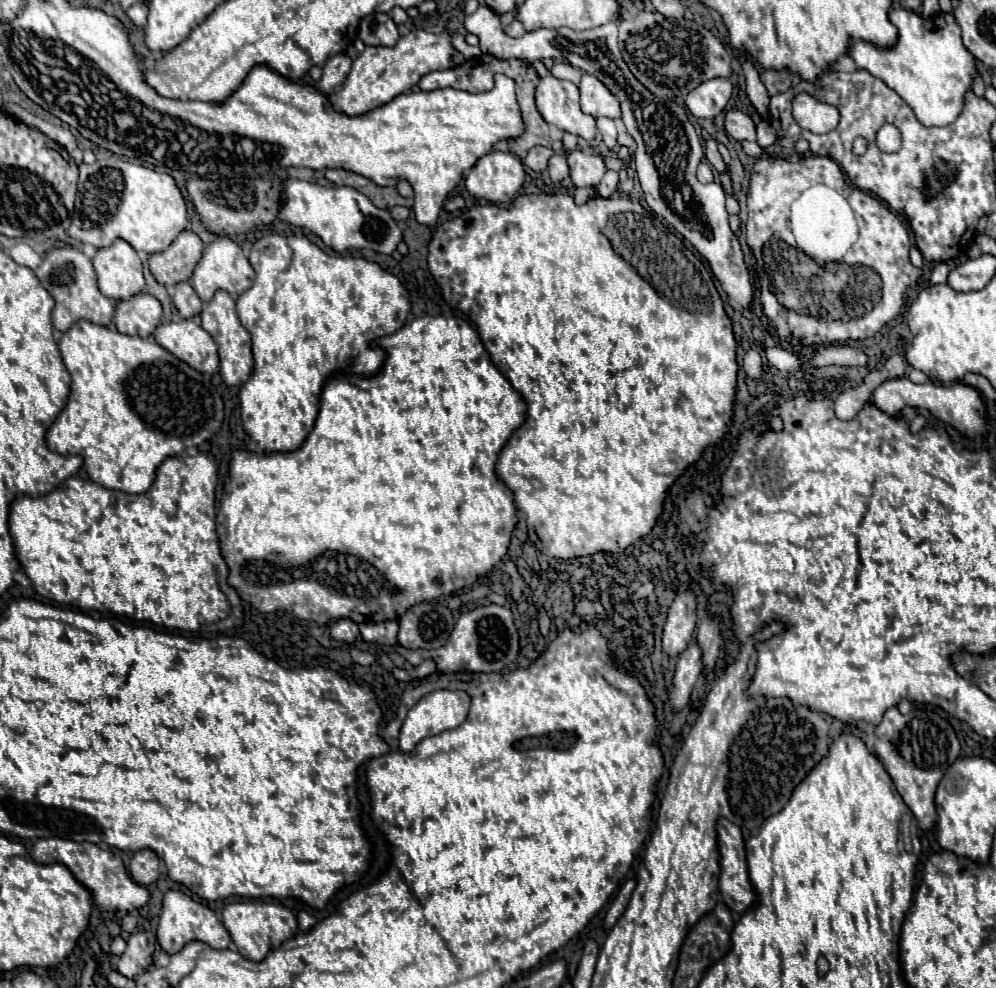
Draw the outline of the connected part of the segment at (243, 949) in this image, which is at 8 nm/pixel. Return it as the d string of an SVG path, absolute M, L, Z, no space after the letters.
M236 901L236 903L228 903L222 911L222 923L228 929L238 951L252 961L264 959L264 955L270 949L280 947L288 939L288 935L294 935L298 931L298 923L296 923L294 913L290 909L286 909L284 905L280 905L278 901Z

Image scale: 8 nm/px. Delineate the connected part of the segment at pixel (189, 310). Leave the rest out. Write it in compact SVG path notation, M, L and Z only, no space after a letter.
M182 281L182 283L174 285L172 303L178 309L180 317L184 317L184 319L200 315L200 311L202 311L202 301L196 295L196 291L192 291L192 285L188 281Z

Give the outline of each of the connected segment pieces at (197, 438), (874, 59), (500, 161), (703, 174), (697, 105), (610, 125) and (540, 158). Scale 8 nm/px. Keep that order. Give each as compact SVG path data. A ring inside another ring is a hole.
M80 319L62 333L58 347L72 383L64 409L46 431L46 445L50 451L62 455L80 455L88 477L102 487L124 493L148 491L156 467L168 455L180 455L186 447L204 443L222 425L224 405L210 375L204 375L176 359L152 337L130 337L116 329Z
M892 9L890 21L900 31L896 47L880 51L866 41L856 41L850 49L850 57L860 69L866 69L892 87L926 127L952 123L962 111L966 91L972 89L974 75L978 73L974 55L962 43L958 23L950 13L940 13L928 21L906 9Z
M492 151L476 161L464 183L470 195L490 203L510 203L524 183L524 165L518 157Z
M706 159L698 165L698 181L702 181L702 183L714 181L714 169L712 169L712 165Z
M716 77L716 79L708 79L708 81L700 83L696 89L692 89L686 95L684 103L694 117L714 119L720 113L724 113L730 95L732 95L732 83L728 79Z
M596 117L596 127L598 127L604 143L608 147L614 147L614 143L616 143L616 123L608 117Z
M532 147L524 159L524 165L530 167L532 171L544 171L548 167L548 159L554 155L554 151L550 147Z

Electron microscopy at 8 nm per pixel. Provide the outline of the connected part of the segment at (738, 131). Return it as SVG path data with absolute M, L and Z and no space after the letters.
M728 109L724 113L724 129L730 137L734 137L736 141L756 141L756 131L754 131L754 121L738 111L738 109Z

